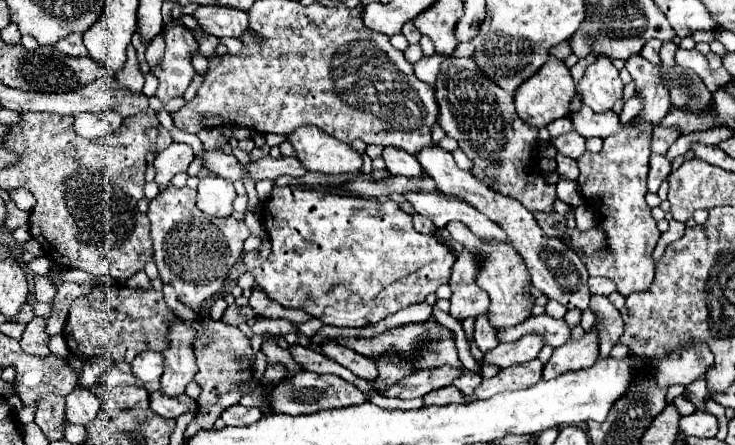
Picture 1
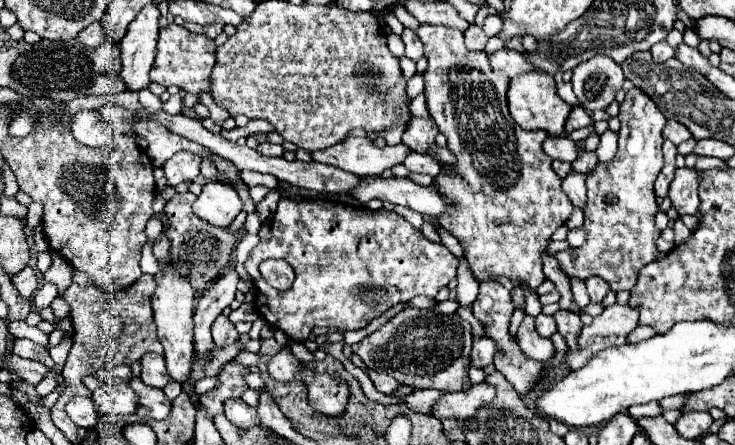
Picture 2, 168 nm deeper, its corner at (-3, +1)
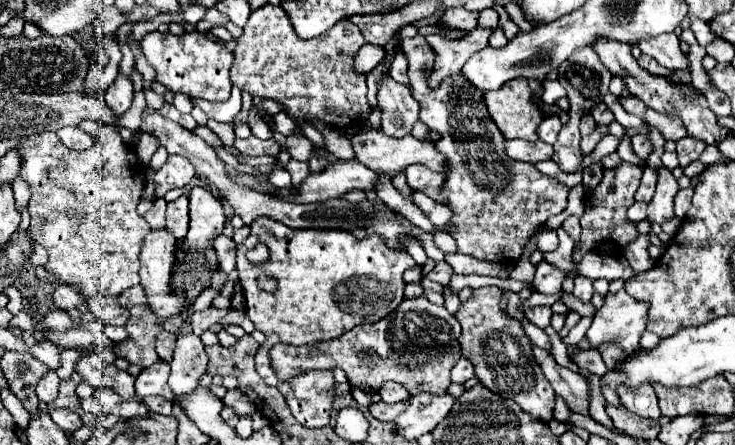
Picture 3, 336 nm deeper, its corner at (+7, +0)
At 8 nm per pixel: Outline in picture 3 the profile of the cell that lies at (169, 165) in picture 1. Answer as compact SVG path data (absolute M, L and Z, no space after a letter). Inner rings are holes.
M169 155L167 163L155 173L155 197L165 197L171 189L183 189L193 181L193 165L187 157Z

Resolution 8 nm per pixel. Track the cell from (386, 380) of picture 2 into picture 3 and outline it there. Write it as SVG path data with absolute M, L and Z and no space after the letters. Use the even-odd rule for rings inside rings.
M389 381L389 385L385 385L385 389L381 389L379 395L385 403L399 403L399 401L407 401L411 397L403 385L397 385L391 381Z

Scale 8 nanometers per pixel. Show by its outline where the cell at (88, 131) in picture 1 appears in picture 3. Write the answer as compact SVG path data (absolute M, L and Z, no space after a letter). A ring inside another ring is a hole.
M61 127L57 129L57 137L65 147L75 151L83 151L93 145L93 139L87 133L83 133L79 127Z

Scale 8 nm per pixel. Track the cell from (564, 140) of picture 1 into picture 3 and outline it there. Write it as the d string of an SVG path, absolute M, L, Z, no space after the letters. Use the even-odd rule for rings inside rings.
M513 139L513 141L505 141L505 153L515 159L515 161L525 161L525 163L539 163L539 161L547 161L553 155L553 147L545 145L543 141L521 141L521 139Z

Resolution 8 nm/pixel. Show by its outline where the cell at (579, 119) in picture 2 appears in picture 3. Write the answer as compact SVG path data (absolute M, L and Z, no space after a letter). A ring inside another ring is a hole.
M551 115L551 117L547 117L547 119L541 121L541 125L537 127L537 135L539 135L541 141L553 145L553 143L557 141L559 129L561 129L561 121L559 121L559 117L557 117L557 115Z

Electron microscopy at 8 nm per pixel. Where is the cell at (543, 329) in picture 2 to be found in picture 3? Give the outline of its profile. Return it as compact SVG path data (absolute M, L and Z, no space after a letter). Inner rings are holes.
M537 305L537 307L527 307L527 309L525 309L525 315L527 315L527 319L529 319L531 323L539 325L541 329L545 329L545 327L549 325L549 321L551 321L553 311L551 311L551 307Z

